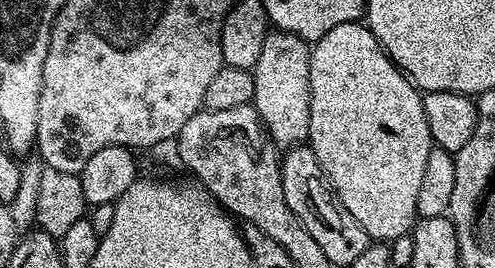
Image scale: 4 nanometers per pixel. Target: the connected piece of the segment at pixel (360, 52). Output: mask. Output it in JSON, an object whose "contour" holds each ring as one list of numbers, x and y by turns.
{"contour":[[365,23,341,24,328,30,324,38,313,41,310,50,308,147,326,171,326,179,342,208,348,210,356,222,360,222,371,241,394,241,409,233,419,219,416,197,432,147,422,98,423,93,394,65]]}

